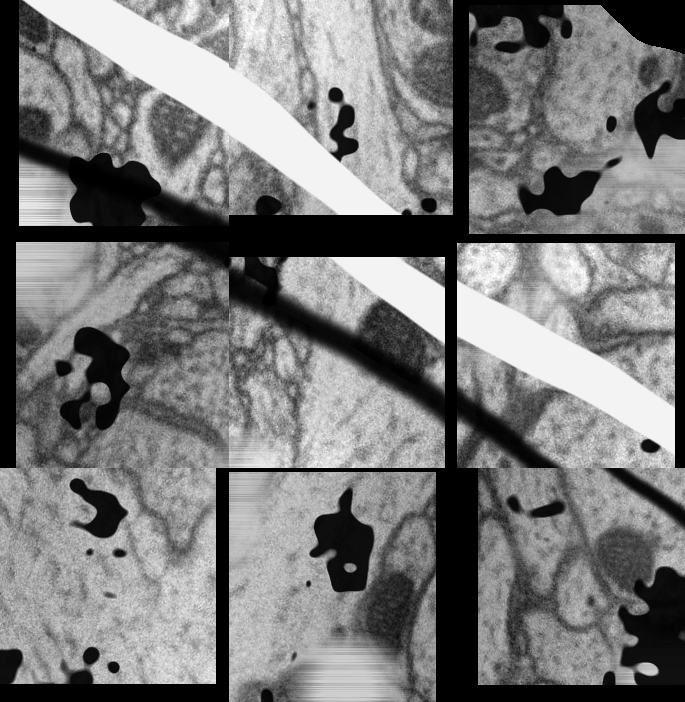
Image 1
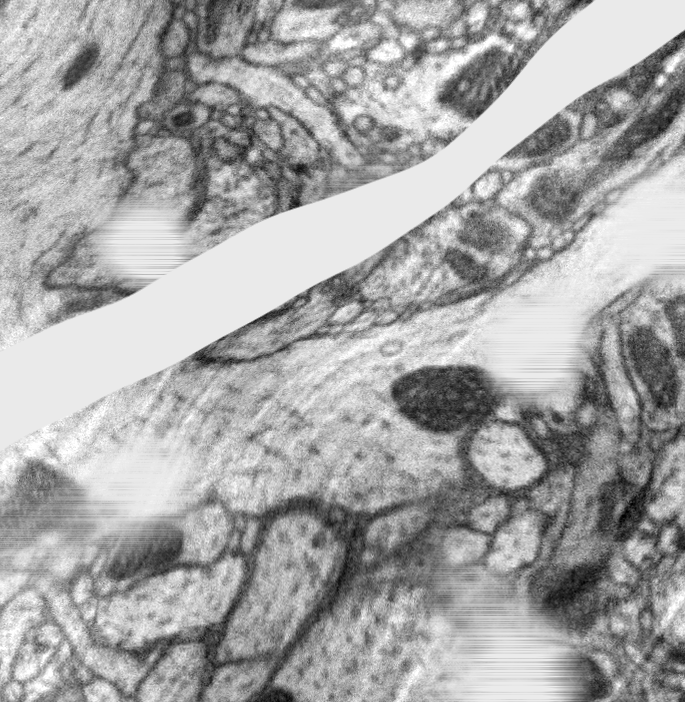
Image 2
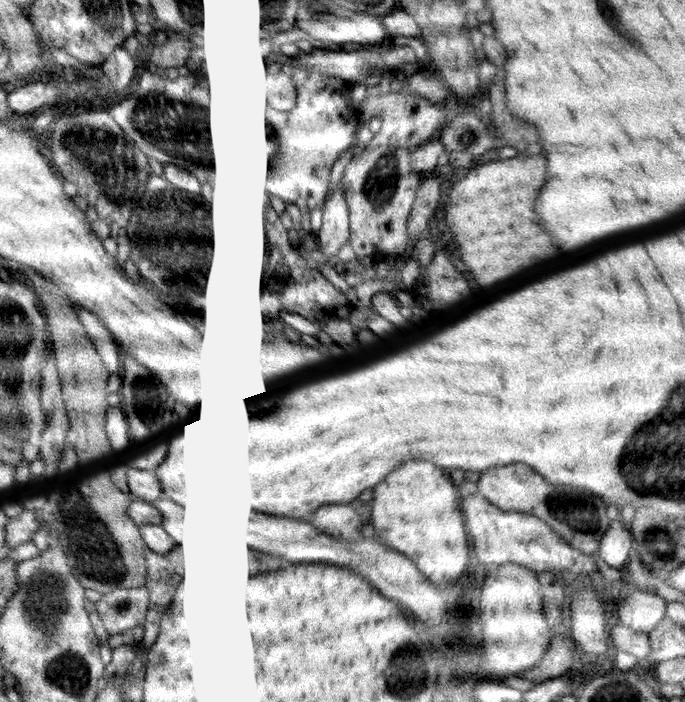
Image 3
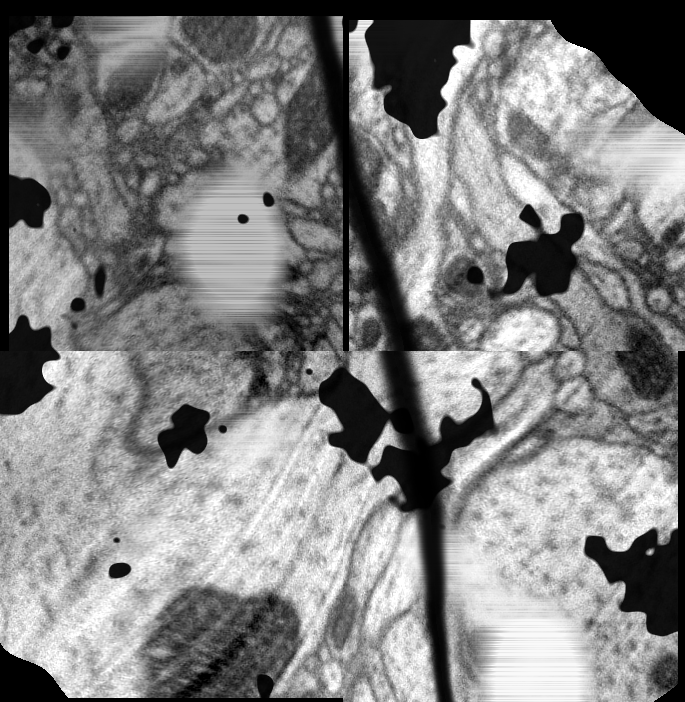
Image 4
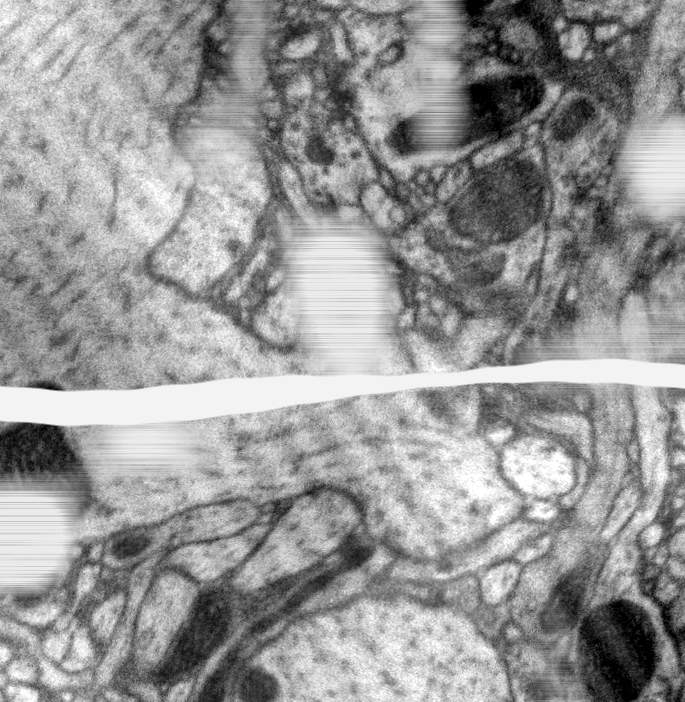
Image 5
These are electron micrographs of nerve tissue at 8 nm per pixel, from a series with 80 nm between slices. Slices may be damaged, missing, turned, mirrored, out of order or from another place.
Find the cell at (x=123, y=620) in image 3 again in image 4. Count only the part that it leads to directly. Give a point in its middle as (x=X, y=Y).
(x=668, y=418)

